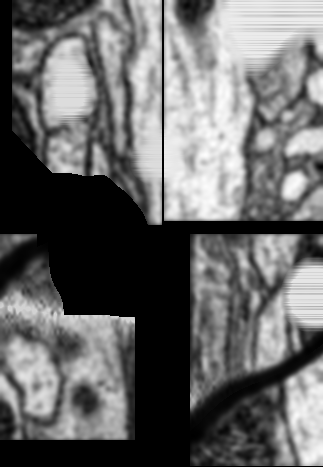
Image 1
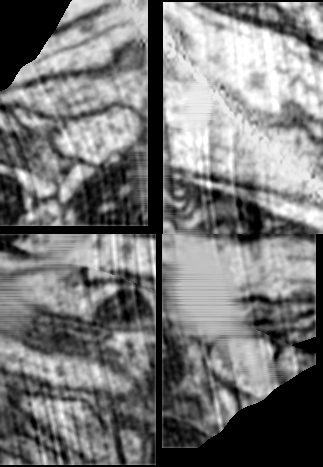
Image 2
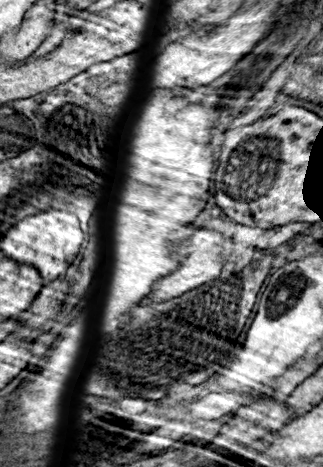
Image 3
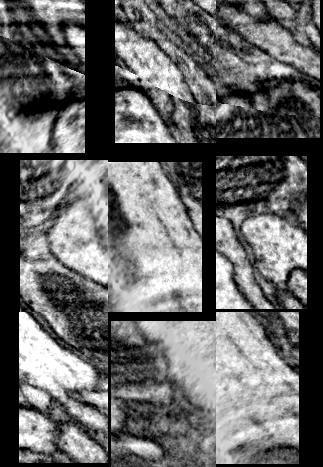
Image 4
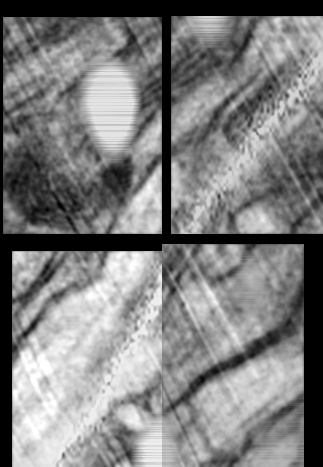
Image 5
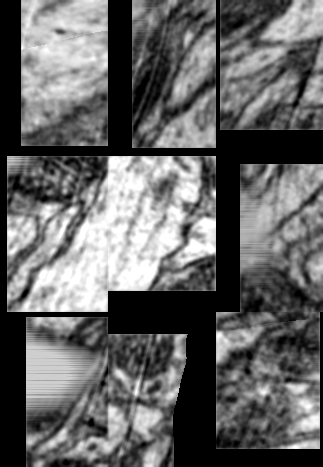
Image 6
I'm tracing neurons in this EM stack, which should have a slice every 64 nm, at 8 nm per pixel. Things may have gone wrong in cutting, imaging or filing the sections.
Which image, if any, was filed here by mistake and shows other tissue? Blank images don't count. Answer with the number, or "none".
none

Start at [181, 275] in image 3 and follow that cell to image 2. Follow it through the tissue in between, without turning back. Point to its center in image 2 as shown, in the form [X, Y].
[97, 136]

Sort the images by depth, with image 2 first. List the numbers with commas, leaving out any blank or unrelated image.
2, 5, 1, 4, 6, 3

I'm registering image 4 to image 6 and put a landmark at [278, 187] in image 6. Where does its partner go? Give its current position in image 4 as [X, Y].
[264, 18]

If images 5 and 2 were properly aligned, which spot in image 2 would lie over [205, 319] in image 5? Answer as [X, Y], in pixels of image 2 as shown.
[206, 133]

